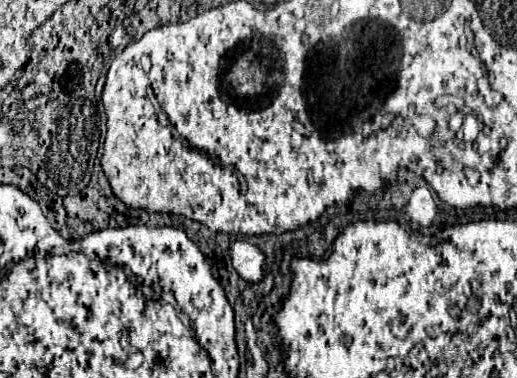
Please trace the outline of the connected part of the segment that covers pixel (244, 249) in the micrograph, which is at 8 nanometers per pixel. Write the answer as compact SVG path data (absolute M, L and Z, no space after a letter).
M235 240L229 248L233 268L245 278L247 282L254 284L265 278L265 254L247 240Z

